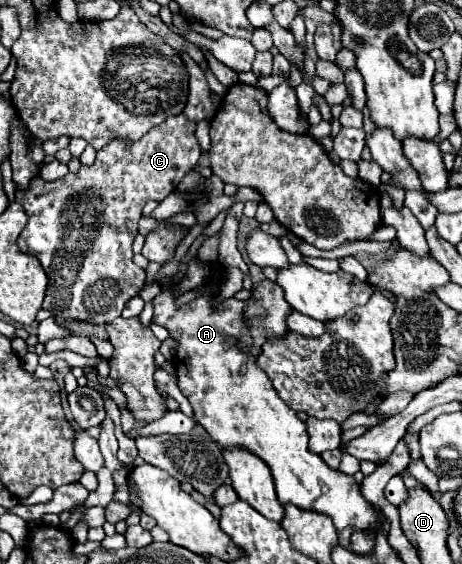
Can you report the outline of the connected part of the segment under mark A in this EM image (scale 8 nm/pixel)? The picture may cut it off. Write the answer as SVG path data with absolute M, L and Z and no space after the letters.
M165 284L163 292L153 298L153 322L165 326L169 334L177 334L179 338L179 354L175 358L179 390L191 402L197 422L223 448L243 448L259 456L271 470L277 500L283 506L293 504L301 510L327 514L337 530L349 526L353 532L379 534L381 514L363 498L355 478L329 468L319 454L309 450L305 422L285 406L267 374L255 366L255 358L239 352L251 342L249 330L243 324L243 302L229 298L215 310L209 308L209 302L211 296L201 296L177 308L171 284Z

